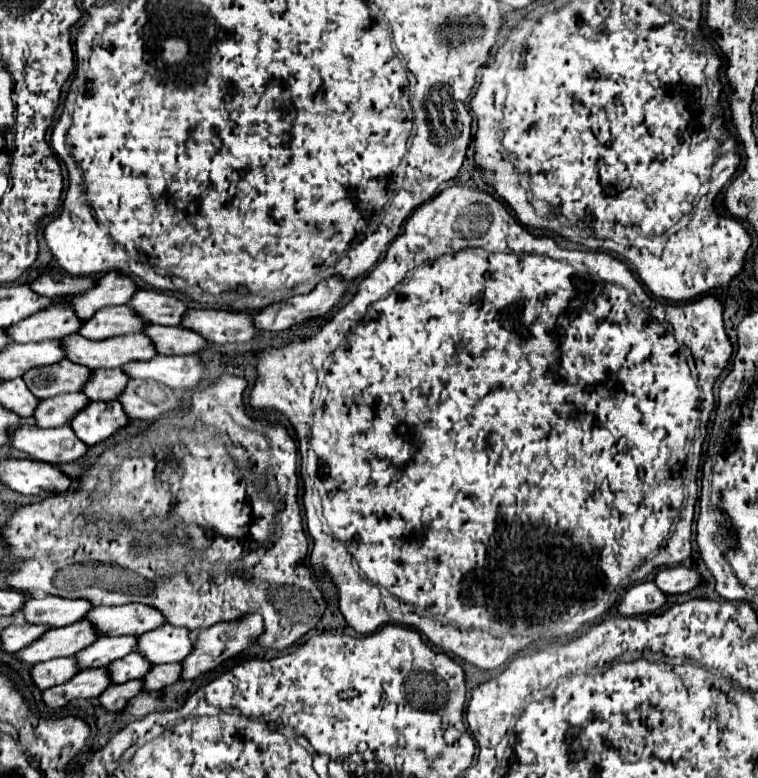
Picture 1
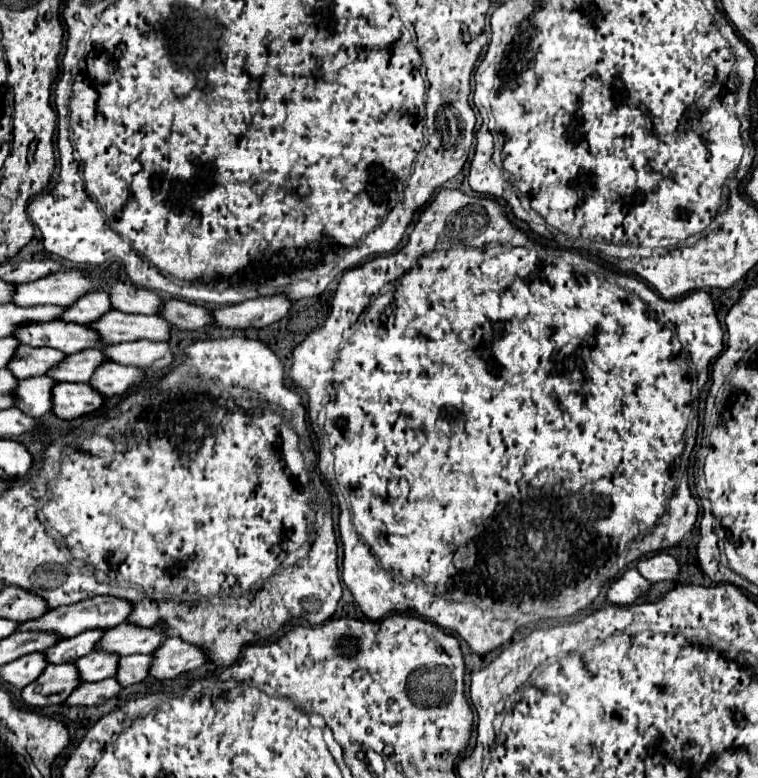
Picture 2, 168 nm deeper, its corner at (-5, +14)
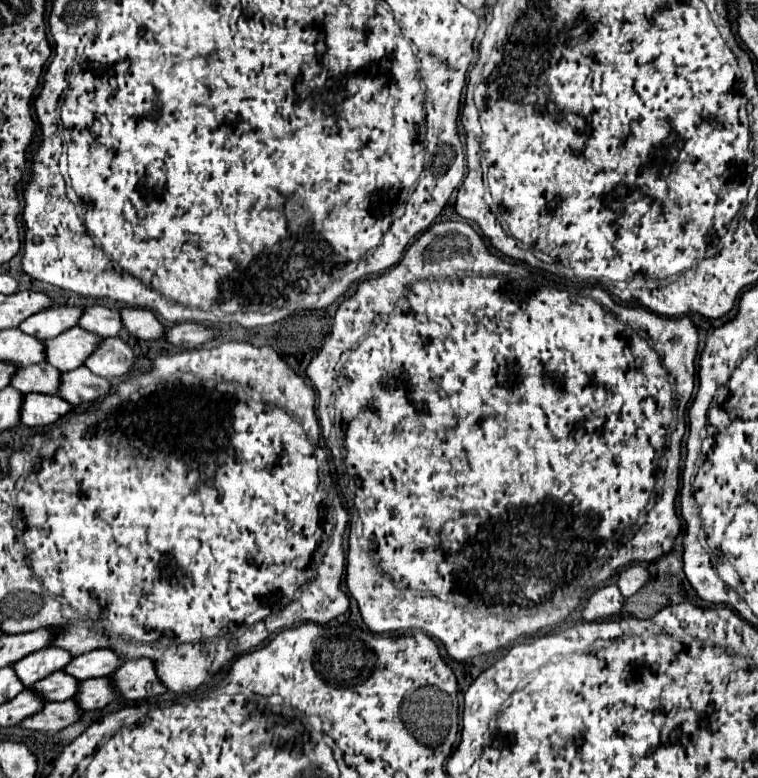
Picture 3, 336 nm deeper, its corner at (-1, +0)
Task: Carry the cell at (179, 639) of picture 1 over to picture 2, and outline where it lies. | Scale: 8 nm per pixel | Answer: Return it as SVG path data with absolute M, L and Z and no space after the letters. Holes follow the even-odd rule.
M118 624L104 632L98 640L94 650L104 650L116 656L130 656L130 654L150 654L158 648L166 634L162 628L134 628L134 624Z

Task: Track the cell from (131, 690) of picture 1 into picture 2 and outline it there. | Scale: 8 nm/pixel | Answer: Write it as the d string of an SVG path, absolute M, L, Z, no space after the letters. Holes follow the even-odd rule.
M106 678L100 682L84 682L66 698L64 704L66 706L96 706L116 696L118 692L120 692L120 684L114 678Z

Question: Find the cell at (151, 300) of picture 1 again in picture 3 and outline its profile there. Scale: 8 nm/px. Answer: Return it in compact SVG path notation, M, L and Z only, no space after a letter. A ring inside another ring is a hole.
M90 306L82 314L78 326L84 328L84 330L90 330L90 332L96 332L104 338L118 336L122 332L120 310L112 310L112 308L106 308L106 306Z

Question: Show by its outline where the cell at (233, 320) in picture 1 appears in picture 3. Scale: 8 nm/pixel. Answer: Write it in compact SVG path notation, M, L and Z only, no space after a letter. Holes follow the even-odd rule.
M124 308L122 322L124 328L140 340L162 340L162 330L166 328L150 310L140 308Z

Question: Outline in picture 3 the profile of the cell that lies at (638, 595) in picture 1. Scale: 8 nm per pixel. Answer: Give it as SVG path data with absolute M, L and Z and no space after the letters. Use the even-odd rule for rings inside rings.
M612 584L612 586L596 590L588 598L588 602L586 602L584 610L582 610L582 616L586 620L590 620L590 622L602 620L602 618L610 618L610 616L614 616L614 614L618 614L622 610L624 602L626 600L622 598L622 592L618 590L618 586Z

